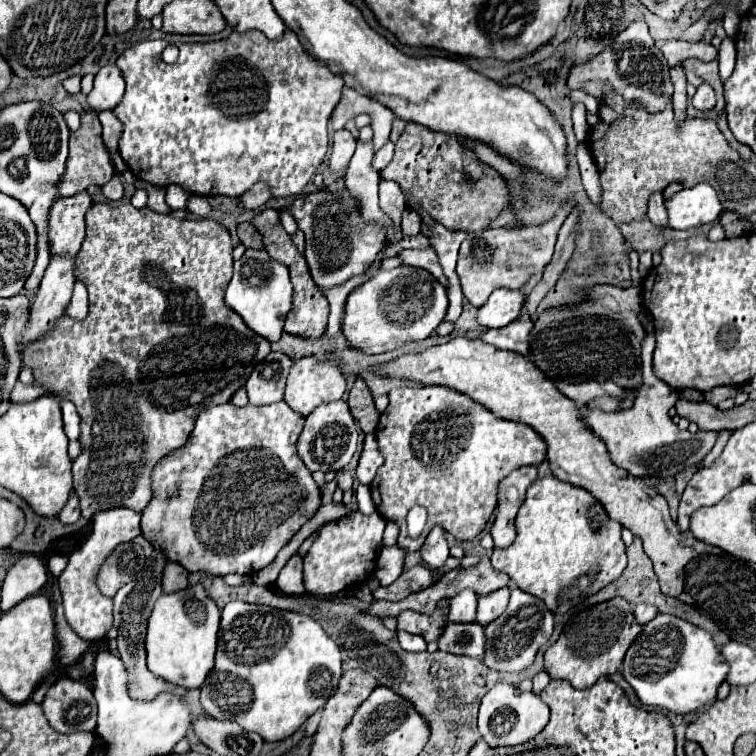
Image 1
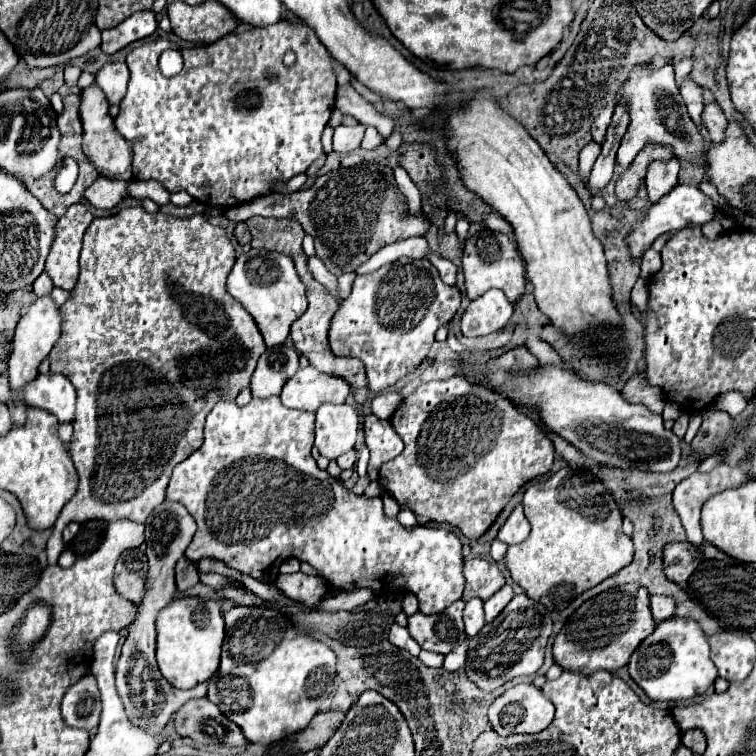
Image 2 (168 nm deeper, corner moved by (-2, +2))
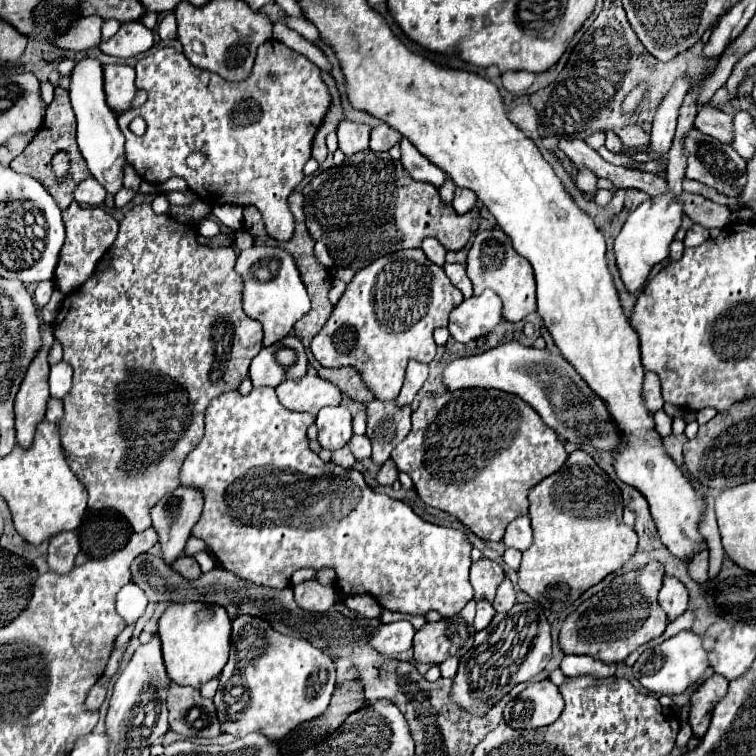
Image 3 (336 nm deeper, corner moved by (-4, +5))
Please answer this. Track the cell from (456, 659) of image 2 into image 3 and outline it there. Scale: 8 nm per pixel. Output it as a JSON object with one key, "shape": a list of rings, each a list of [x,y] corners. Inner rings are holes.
{"shape":[[[449,657],[447,661],[443,661],[443,663],[439,665],[439,669],[441,669],[441,677],[449,677],[449,679],[453,679],[455,673],[457,673],[457,665],[459,665],[459,659],[457,659],[457,657]]]}

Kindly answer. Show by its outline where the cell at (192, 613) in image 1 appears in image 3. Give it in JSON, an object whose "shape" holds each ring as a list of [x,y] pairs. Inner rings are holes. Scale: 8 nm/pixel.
{"shape":[[[173,603],[159,617],[159,639],[167,675],[177,685],[199,689],[217,677],[229,657],[231,647],[231,619],[219,605],[207,603]]]}

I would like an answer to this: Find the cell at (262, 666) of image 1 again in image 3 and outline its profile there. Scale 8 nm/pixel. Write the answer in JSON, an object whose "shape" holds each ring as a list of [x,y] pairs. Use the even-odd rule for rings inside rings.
{"shape":[[[241,615],[233,621],[231,655],[225,669],[219,675],[219,689],[215,693],[217,717],[221,723],[221,733],[243,737],[247,733],[261,733],[273,741],[283,739],[297,725],[319,717],[331,701],[335,689],[335,663],[329,655],[315,649],[305,639],[287,637],[267,625],[267,621]]]}

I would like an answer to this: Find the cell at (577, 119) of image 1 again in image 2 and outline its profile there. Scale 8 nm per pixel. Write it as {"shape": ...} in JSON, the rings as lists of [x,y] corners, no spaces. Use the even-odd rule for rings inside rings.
{"shape":[[[649,62],[635,64],[629,72],[629,78],[619,86],[617,104],[625,106],[631,116],[631,126],[623,136],[623,142],[617,152],[619,166],[627,168],[633,162],[633,156],[637,156],[637,152],[647,144],[647,140],[669,144],[673,146],[677,158],[689,162],[697,160],[701,166],[705,166],[705,156],[699,156],[705,154],[703,138],[697,132],[697,126],[689,118],[687,108],[679,96],[679,88],[675,84],[675,72],[671,64],[665,64],[663,68],[651,68]]]}

